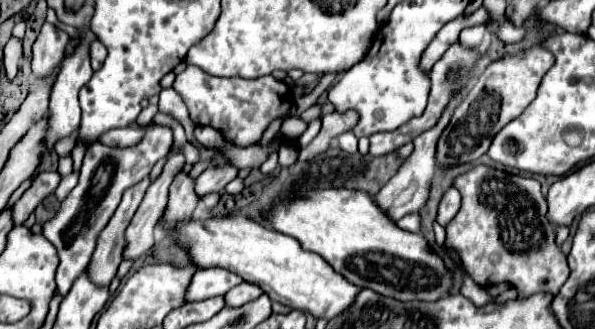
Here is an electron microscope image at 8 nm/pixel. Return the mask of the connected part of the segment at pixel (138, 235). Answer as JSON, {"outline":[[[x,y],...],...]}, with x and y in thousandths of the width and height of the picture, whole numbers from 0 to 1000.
{"outline":[[[304,459],[284,465],[274,502],[271,532],[254,556],[240,617],[234,623],[230,647],[224,653],[213,702],[210,702],[210,763],[207,787],[230,787],[244,763],[257,751],[257,708],[264,690],[267,660],[274,653],[284,605],[284,562],[291,538],[308,514],[311,471]]]}

